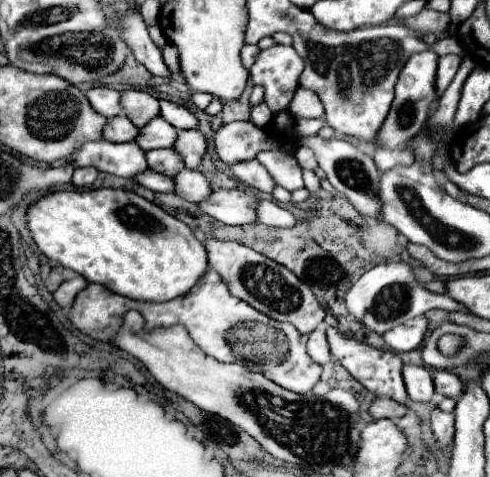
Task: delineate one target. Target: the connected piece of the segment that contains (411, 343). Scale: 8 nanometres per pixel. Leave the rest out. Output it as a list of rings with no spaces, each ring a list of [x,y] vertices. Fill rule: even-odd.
[[[418,316],[418,318],[406,320],[404,324],[392,328],[390,332],[386,332],[384,340],[386,340],[388,348],[394,352],[410,352],[422,344],[426,330],[428,330],[428,318]]]

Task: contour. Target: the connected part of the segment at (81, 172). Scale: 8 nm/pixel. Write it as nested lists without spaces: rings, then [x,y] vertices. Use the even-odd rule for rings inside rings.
[[[76,168],[74,170],[74,178],[72,178],[72,184],[76,188],[88,188],[92,186],[92,182],[96,180],[98,176],[98,170],[96,168]]]

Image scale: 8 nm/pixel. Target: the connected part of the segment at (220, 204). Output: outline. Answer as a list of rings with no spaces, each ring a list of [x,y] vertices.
[[[214,190],[200,208],[222,224],[252,224],[256,222],[256,196],[252,192],[234,190]]]

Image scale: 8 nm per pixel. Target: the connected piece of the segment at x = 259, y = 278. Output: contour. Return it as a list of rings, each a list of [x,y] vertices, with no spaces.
[[[210,238],[204,242],[204,248],[208,252],[208,264],[222,276],[232,296],[248,302],[252,308],[260,310],[262,314],[274,320],[294,324],[302,334],[310,334],[324,322],[324,308],[318,304],[310,286],[300,278],[296,278],[294,272],[288,270],[286,266],[266,258],[264,254],[244,244],[230,242],[230,240]]]

